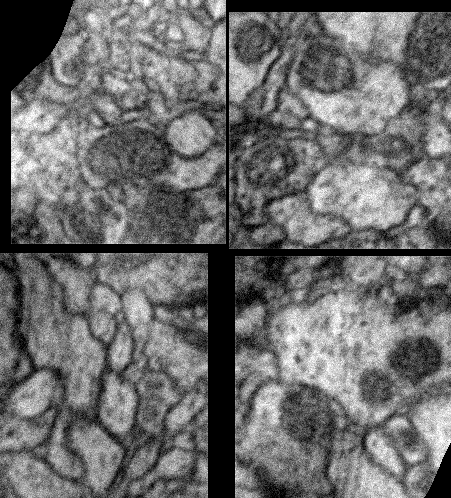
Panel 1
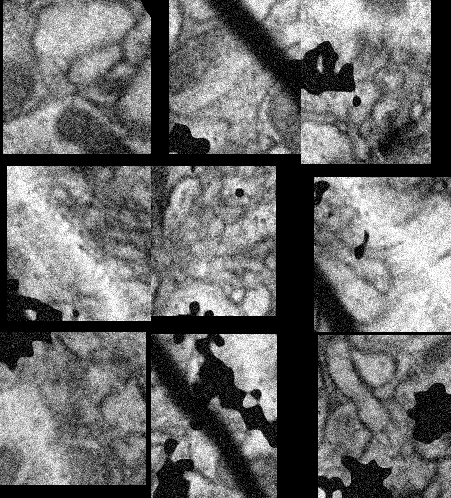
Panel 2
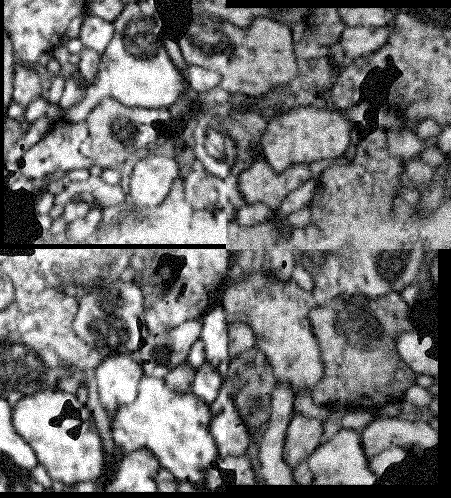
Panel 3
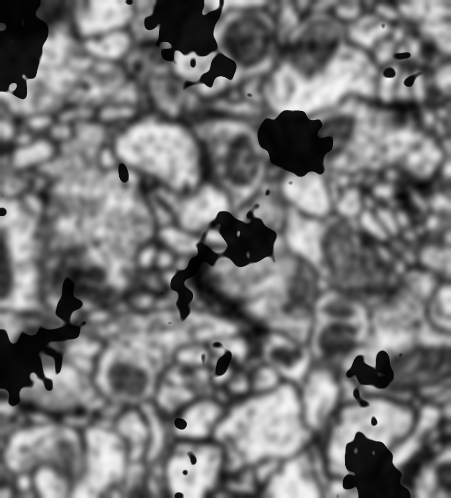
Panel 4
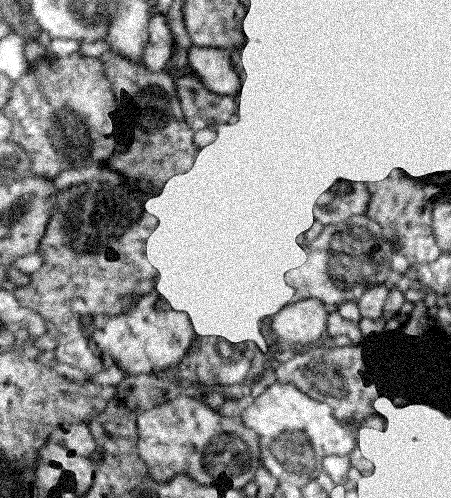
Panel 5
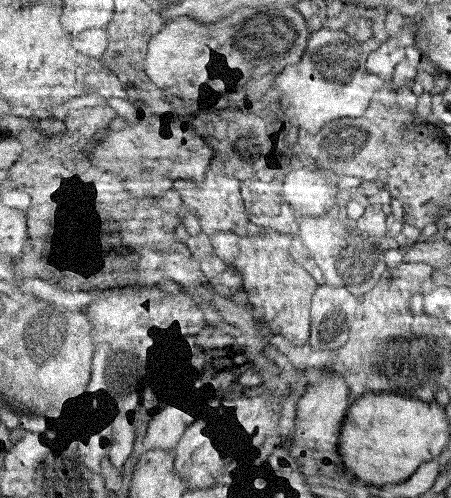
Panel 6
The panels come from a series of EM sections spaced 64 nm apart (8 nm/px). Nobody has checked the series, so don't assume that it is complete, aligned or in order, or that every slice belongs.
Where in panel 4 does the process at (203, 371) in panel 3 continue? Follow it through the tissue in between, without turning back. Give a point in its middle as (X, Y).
(240, 384)

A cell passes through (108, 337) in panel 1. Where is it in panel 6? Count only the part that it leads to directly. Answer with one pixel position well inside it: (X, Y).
(246, 375)

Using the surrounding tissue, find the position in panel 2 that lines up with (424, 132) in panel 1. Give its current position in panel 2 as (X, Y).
(80, 389)

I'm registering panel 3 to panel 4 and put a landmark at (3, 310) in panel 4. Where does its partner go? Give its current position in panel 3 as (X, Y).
(385, 289)

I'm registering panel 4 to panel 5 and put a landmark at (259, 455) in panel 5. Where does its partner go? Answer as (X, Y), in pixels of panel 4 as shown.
(277, 47)

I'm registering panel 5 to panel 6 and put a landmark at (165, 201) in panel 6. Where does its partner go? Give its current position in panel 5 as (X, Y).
(154, 276)

